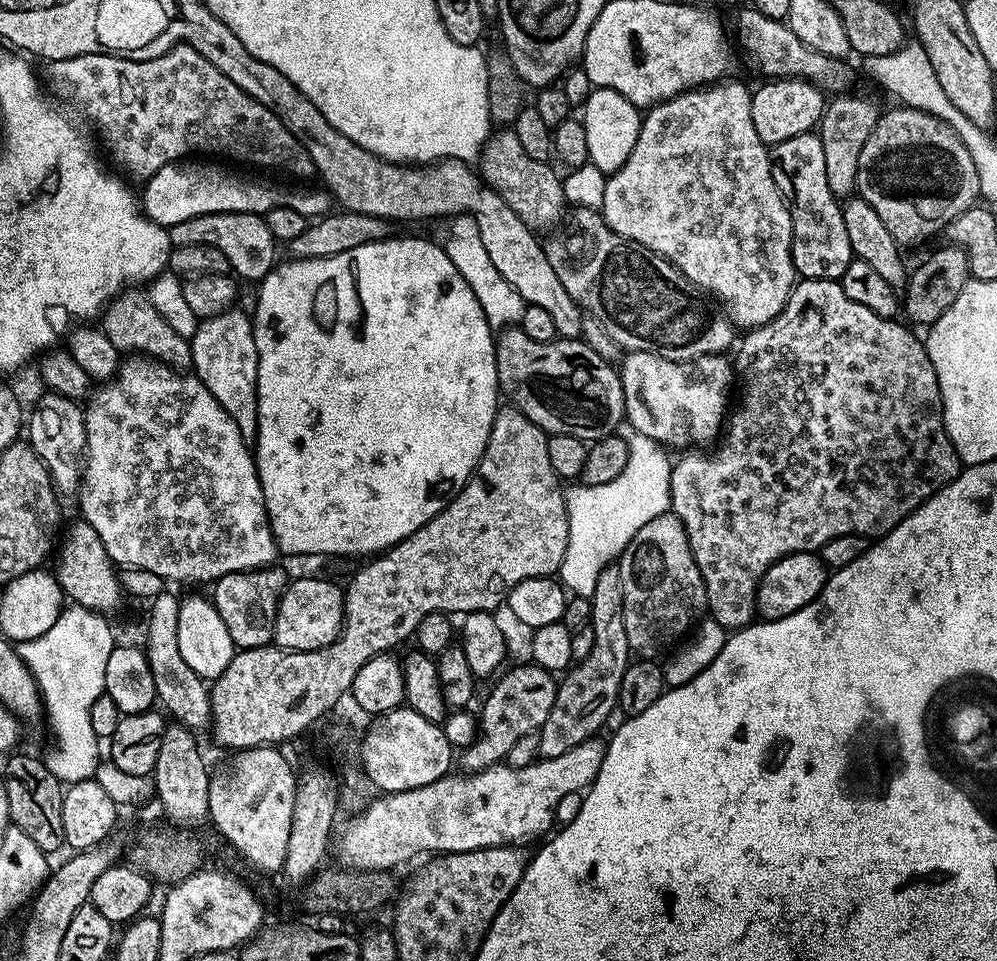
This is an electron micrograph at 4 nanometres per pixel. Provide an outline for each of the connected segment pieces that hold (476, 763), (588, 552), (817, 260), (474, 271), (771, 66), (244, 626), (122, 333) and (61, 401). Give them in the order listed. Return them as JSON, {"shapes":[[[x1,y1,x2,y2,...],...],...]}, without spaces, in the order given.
{"shapes":[[[531,662,510,668,495,681,497,684,485,698,480,716,478,712,478,731,472,745,459,753,458,764,464,767,461,769,465,773,481,772,501,763,507,757,508,745,518,742,522,734,539,730,554,706,558,680,553,673]],[[627,422,620,426,618,434,627,444,625,469,605,485,586,487,578,482,565,489,567,548,558,578,571,595,591,599,602,570,619,559,638,530,671,509,669,453]],[[815,131,786,138,786,142,771,145,772,171,776,173,776,183,784,193,792,215,792,261,797,277,806,280,841,280,846,274,846,266,853,260,850,237,846,234,846,222,842,222,842,204,830,190,826,182,826,161,822,154,822,142]],[[461,214,451,221,448,228,448,241,443,241,442,247,450,262,458,266,458,274,462,280,474,290,478,302,482,306,482,314,486,314,486,322,494,330,503,330,515,325,524,313,524,299,498,270,494,270,494,262,490,262,490,254,486,254,486,246,482,246,480,231,474,217]],[[745,6,736,16,736,36,739,51,740,48,744,51,745,58,764,78,809,80,825,94,844,94,851,89,848,87,852,84,852,72,847,68,847,63,808,48,806,42,802,42,802,38,798,38,798,34,794,34,794,30,790,30,784,20,775,20,757,8]],[[280,566,256,568,252,572,235,572,226,574,215,581,216,588,210,593,218,614,222,616,227,630,230,632,232,644,237,649,262,648,273,643,274,622,278,614,278,602,284,589,290,583,290,576]],[[125,290,121,292,104,309,102,313,103,320,102,331,108,335,110,342,114,342,114,346,120,353,147,356,177,370,191,369,191,343,178,334,166,322,165,318,158,314,157,310,154,310,154,306,151,305,143,291]],[[45,391,45,396,37,402,26,416,26,440,32,449,42,458,46,470,50,474,52,484,61,497,75,497,80,491,82,479,82,457,86,452,86,422,84,421,84,408,75,400,64,397,62,394]]]}

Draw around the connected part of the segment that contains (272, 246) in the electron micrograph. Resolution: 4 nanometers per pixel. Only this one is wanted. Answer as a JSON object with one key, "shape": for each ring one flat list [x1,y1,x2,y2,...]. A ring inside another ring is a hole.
{"shape":[[202,212,199,216,186,218,186,222,178,222,169,228,168,237,173,248,214,246,214,250,222,250,222,254,226,254,228,259,229,269,241,281,263,280,265,274,272,271,278,260,276,257,278,242,270,234,270,226,266,226,263,215,254,212]]}

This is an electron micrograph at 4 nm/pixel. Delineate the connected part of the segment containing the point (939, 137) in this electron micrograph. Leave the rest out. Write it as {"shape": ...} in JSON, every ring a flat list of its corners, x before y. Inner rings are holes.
{"shape":[[895,106,885,111,877,120,870,138,866,138,866,146,862,146,862,155,858,158,858,178,856,192,863,200,874,206,878,218,894,234,896,243,901,246,920,244,931,238,935,232,943,233,958,214,973,207,980,196,978,170,974,166,974,158,970,158,970,150,962,146,962,138,946,126,938,118,916,108]]}

